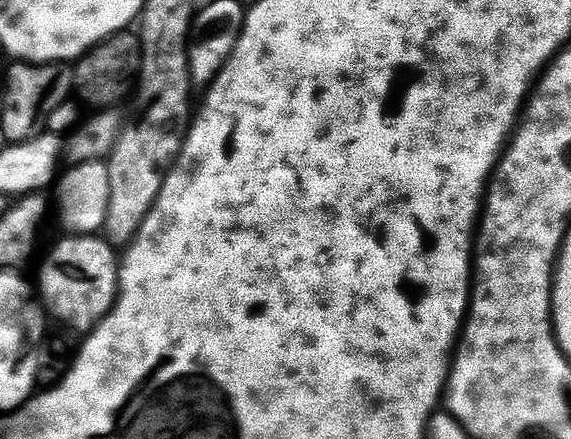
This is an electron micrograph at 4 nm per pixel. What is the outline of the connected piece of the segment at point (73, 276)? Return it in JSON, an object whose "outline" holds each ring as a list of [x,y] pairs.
{"outline":[[[71,234],[66,237],[47,256],[43,269],[39,272],[37,292],[41,297],[41,304],[48,313],[51,312],[63,324],[76,328],[82,334],[90,333],[104,320],[115,307],[115,298],[119,295],[119,265],[120,257],[116,249],[106,239],[95,234]]]}

